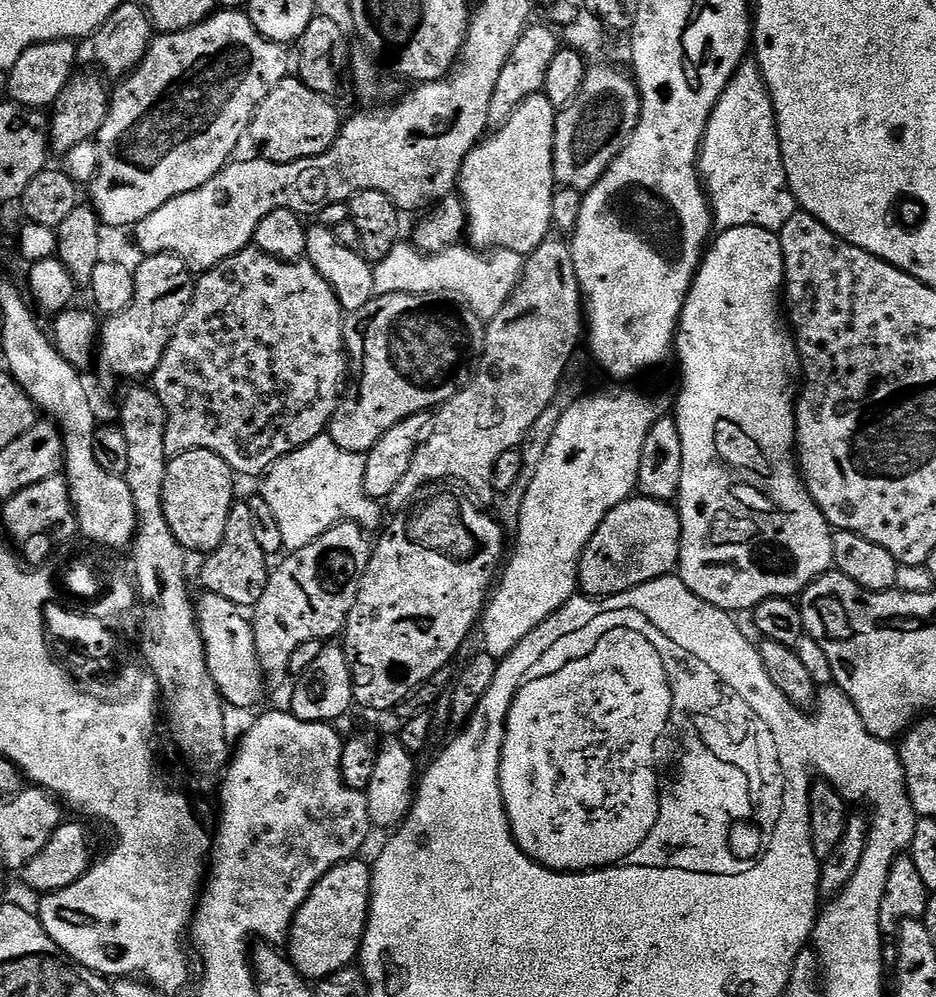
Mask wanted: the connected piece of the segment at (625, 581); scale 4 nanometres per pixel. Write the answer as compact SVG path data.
M633 498L615 508L612 515L604 519L604 524L598 526L596 539L588 543L588 549L580 556L580 578L578 588L581 593L585 592L588 598L603 598L606 596L617 596L623 592L628 592L631 588L642 586L651 580L657 580L663 576L675 573L678 568L678 557L680 554L680 517L675 507L669 506L663 500L649 500L647 498Z

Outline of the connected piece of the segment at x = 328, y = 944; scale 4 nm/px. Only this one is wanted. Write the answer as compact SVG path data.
M353 858L334 866L316 883L310 898L306 898L292 920L292 931L286 941L287 955L305 980L325 980L359 957L371 905L372 864L364 858Z

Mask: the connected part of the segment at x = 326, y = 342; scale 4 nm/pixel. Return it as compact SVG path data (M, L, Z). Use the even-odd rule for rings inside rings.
M249 246L238 254L226 258L218 266L214 266L209 272L203 273L197 279L196 293L170 342L166 346L166 354L162 354L162 362L158 370L150 377L150 387L162 402L162 406L168 415L166 422L166 454L171 458L178 454L186 454L195 448L205 448L218 458L222 458L231 467L237 477L256 476L263 477L278 458L289 456L294 450L298 450L307 444L316 444L320 437L325 435L332 415L336 412L336 405L342 399L340 383L344 380L344 322L346 313L341 308L330 282L314 270L314 266L307 259L279 260L262 249Z

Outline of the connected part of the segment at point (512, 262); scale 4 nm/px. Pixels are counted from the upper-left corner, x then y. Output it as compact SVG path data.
M398 242L386 258L375 261L372 273L377 296L386 294L438 294L443 292L469 304L479 320L494 318L511 298L524 274L525 257L518 252L498 248L485 254L475 247L456 243L443 252L423 252L414 243Z

